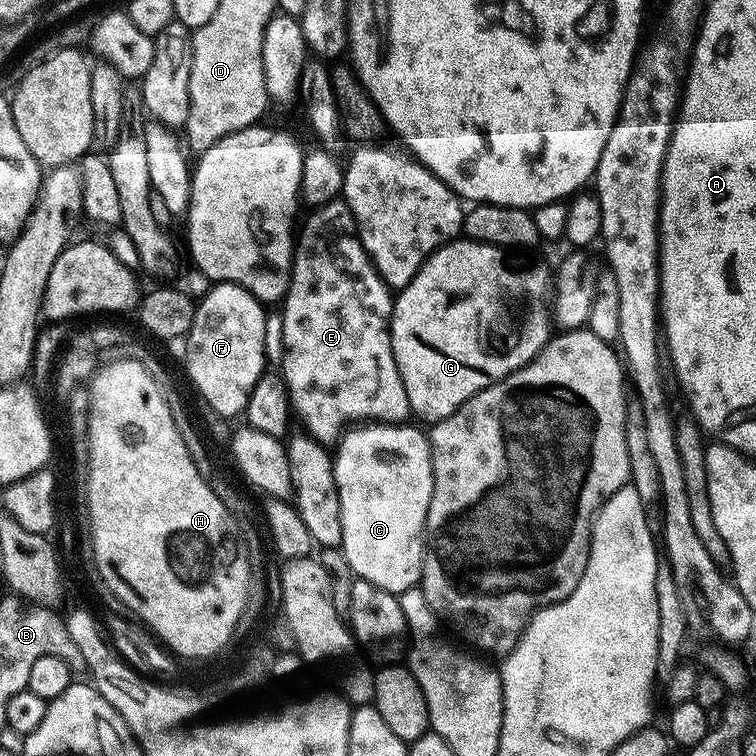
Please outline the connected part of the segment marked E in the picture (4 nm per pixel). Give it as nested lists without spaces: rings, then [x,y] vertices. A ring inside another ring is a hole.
[[[337,198],[313,207],[309,212],[312,213],[308,221],[299,225],[294,240],[292,277],[288,283],[288,293],[282,301],[282,375],[292,411],[297,417],[300,415],[304,423],[303,431],[314,437],[317,443],[332,446],[339,441],[345,429],[361,422],[405,423],[412,416],[412,407],[406,398],[406,386],[402,386],[402,374],[398,374],[392,353],[390,321],[394,296],[356,234],[350,206],[343,198]]]

